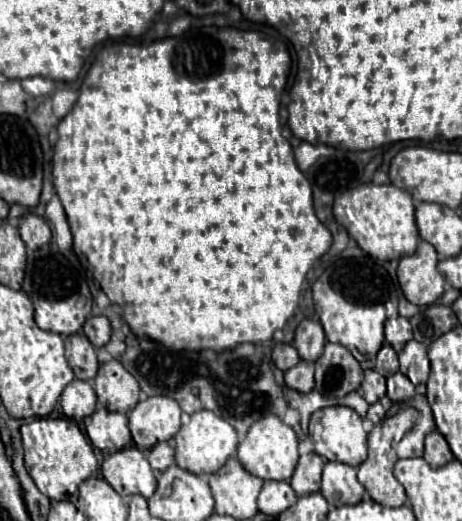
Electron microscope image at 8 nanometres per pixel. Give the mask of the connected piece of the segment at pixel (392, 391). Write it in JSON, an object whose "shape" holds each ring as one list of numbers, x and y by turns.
{"shape":[[402,372,388,376,388,398,392,402,408,402,414,394,414,384]]}

